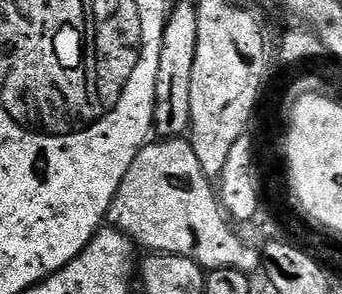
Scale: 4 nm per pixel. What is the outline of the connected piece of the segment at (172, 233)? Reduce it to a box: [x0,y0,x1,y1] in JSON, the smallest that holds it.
[106,138,261,275]

